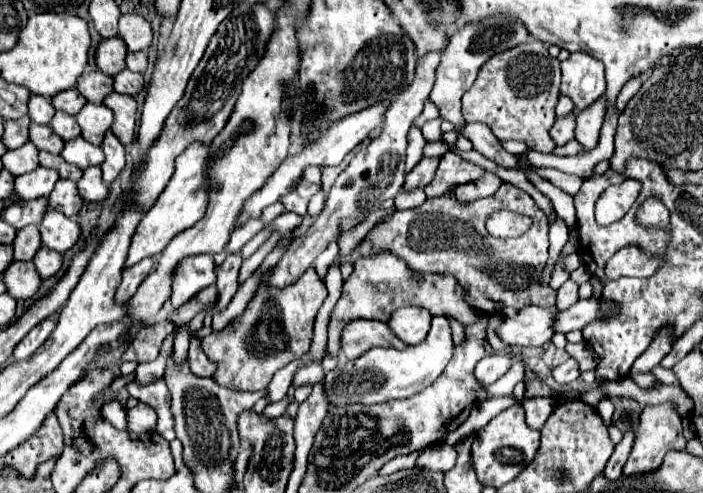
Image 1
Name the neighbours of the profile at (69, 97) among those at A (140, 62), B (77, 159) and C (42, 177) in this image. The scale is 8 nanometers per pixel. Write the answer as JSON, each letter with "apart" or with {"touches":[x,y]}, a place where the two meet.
{"A":"apart","B":"apart","C":"apart"}

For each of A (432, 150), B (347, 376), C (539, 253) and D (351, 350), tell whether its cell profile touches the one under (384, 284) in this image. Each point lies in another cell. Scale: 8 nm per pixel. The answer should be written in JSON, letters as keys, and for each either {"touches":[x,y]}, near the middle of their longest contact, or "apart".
{"A":"apart","B":{"touches":[441,315]},"C":{"touches":[423,273]},"D":{"touches":[356,320]}}

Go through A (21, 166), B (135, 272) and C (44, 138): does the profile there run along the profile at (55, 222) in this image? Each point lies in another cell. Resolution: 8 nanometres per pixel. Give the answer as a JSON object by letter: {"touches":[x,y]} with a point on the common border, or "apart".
{"A":"apart","B":"apart","C":"apart"}

